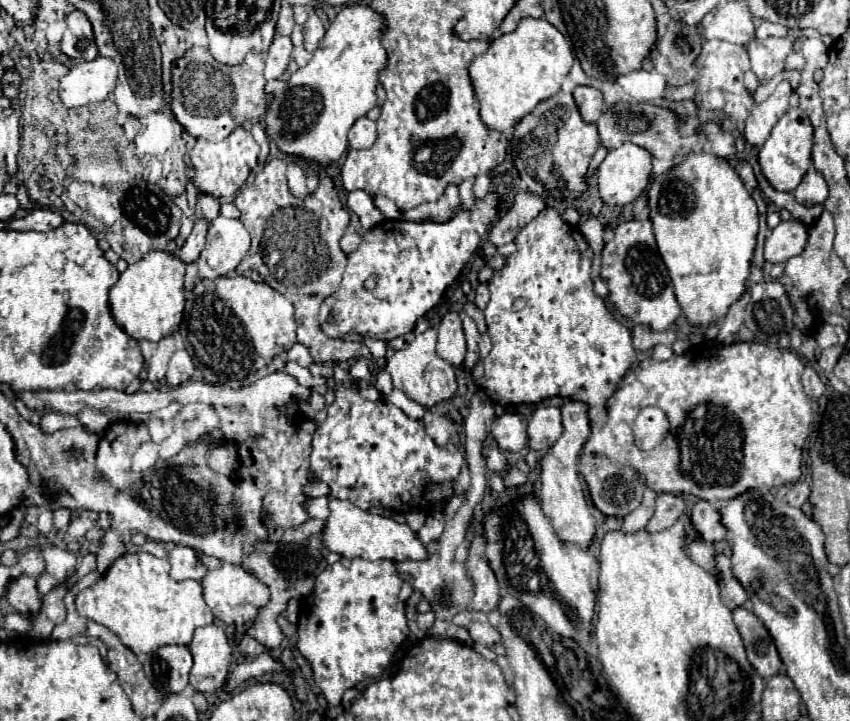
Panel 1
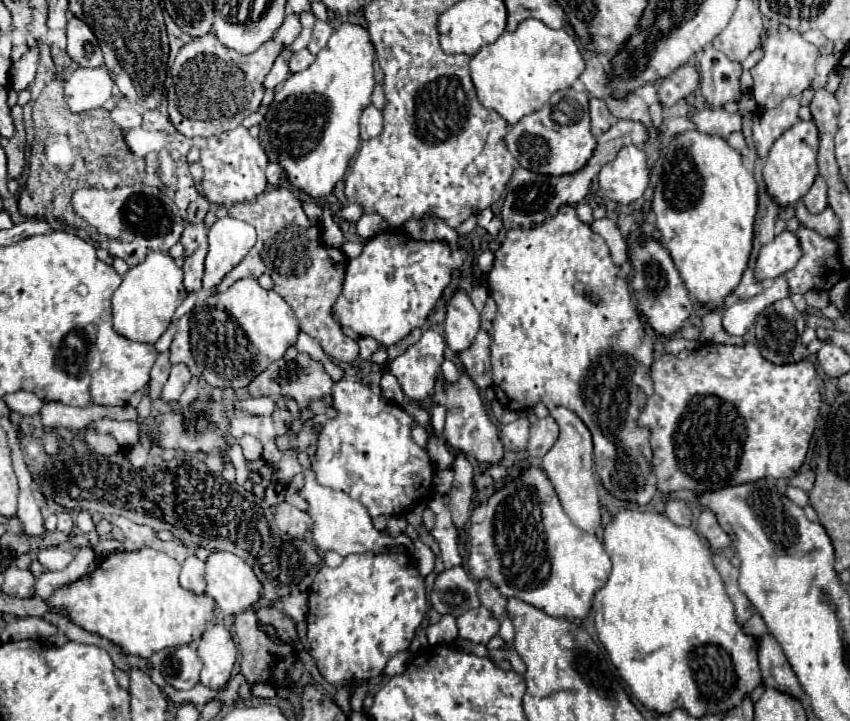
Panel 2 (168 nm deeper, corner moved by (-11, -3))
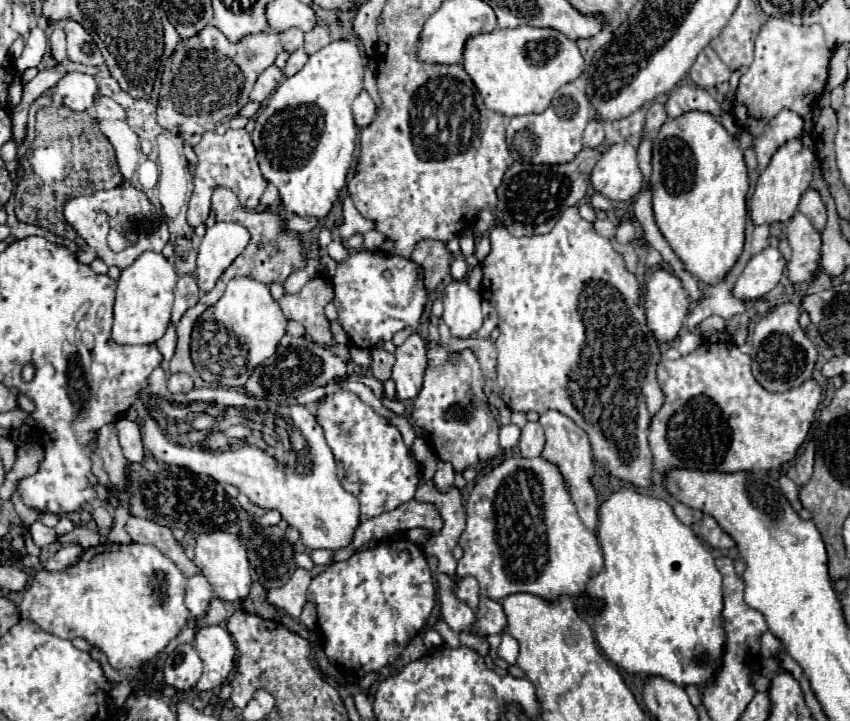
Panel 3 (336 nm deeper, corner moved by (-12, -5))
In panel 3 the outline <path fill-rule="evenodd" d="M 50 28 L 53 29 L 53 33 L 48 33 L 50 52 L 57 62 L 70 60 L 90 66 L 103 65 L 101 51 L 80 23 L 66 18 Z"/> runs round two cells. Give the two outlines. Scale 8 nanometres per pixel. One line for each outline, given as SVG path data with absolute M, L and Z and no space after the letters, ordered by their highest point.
M66 18L63 26L64 34L66 34L68 60L90 66L103 65L104 60L101 51L99 51L94 39L83 29L80 23Z
M55 23L51 25L50 28L53 29L53 33L50 33L50 31L48 33L52 57L54 57L57 62L64 62L68 60L68 57L63 23Z

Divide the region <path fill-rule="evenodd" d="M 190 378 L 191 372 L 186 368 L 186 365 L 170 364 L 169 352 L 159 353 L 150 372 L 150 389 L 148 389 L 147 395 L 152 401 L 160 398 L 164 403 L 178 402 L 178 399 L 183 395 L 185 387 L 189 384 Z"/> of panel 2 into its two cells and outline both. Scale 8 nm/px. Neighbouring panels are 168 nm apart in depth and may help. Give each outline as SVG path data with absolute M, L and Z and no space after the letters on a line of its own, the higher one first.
M169 352L159 353L150 372L150 389L148 389L147 395L152 401L160 397L160 392L162 392L162 388L171 373L171 367Z
M172 364L171 373L166 380L166 384L160 392L160 399L164 403L171 401L178 402L178 399L183 395L185 387L189 384L191 372L184 364Z

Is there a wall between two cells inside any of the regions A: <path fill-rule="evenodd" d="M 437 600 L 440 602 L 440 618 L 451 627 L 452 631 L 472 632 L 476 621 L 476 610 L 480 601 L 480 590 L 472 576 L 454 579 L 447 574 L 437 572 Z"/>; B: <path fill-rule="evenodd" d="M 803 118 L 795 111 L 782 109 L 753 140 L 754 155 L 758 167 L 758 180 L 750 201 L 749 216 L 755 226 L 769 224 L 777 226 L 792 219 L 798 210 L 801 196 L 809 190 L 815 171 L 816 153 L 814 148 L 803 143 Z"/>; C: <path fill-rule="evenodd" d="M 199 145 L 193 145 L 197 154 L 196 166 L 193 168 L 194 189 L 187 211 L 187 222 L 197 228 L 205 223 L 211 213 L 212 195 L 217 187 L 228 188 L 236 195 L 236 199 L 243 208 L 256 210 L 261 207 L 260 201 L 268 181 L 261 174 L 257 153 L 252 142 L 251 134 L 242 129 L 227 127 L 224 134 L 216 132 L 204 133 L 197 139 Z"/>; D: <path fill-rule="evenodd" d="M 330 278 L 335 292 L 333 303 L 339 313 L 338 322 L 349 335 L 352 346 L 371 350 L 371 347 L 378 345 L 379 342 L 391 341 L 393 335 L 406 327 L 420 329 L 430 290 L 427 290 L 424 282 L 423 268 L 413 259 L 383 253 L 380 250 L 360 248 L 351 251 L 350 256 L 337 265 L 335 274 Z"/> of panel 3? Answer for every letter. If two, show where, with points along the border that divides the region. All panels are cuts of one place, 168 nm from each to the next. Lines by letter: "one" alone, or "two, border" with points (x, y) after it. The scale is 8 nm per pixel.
A: two, border (455, 579), (453, 581), (454, 593), (475, 610)
B: two, border (801, 136), (794, 136), (787, 140), (770, 157), (766, 166), (760, 172)
C: one
D: one

